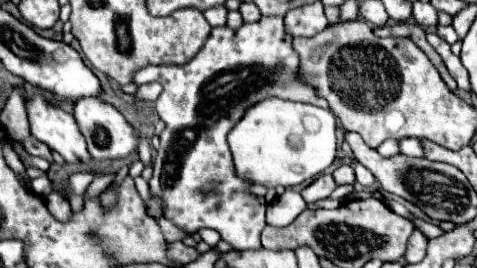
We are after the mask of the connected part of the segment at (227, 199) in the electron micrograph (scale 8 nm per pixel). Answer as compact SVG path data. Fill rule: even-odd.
M262 16L258 22L242 24L238 30L232 30L228 26L212 28L208 40L200 48L200 52L186 62L184 66L174 64L160 64L160 66L146 66L138 72L134 72L133 81L137 85L145 80L154 80L164 86L160 98L158 98L158 116L166 124L166 128L160 134L160 148L154 158L154 176L150 180L150 192L164 198L166 204L166 218L176 222L182 230L196 232L200 228L212 228L220 232L222 240L232 244L236 250L252 250L260 248L260 232L266 226L266 200L256 198L248 194L248 182L240 182L240 176L232 170L232 156L226 142L228 132L232 126L244 116L244 110L252 106L252 102L258 102L260 98L276 96L296 102L310 102L316 106L328 108L322 98L316 98L316 92L312 86L304 86L296 78L296 66L298 58L292 50L292 38L284 32L282 18L268 18ZM202 184L214 184L212 194L202 194Z

